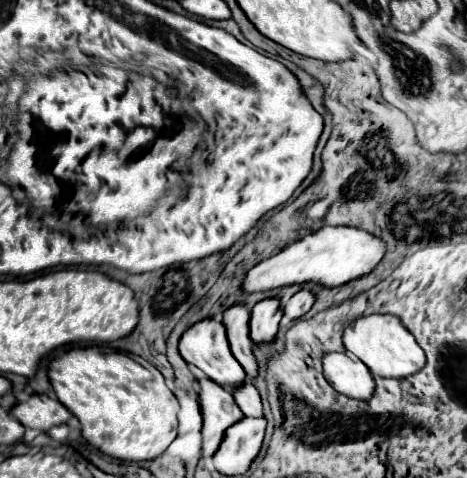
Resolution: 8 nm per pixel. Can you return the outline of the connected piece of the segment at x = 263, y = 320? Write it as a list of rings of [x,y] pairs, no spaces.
[[[268,298],[268,300],[258,302],[252,308],[252,316],[250,316],[250,338],[252,338],[252,342],[256,346],[262,346],[266,342],[274,342],[276,334],[278,334],[280,318],[282,318],[282,310],[278,308],[276,298]]]

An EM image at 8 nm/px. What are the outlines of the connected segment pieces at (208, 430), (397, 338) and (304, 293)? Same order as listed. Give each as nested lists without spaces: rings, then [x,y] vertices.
[[[208,378],[200,380],[200,402],[204,420],[202,456],[210,460],[212,454],[216,454],[216,450],[220,448],[220,442],[224,440],[224,430],[228,430],[232,422],[240,422],[244,414],[240,412],[234,396]]]
[[[372,314],[358,318],[344,330],[344,346],[356,354],[374,376],[382,378],[406,378],[420,372],[426,364],[426,354],[416,342],[414,334],[392,314]]]
[[[300,290],[298,294],[294,294],[288,304],[284,306],[284,316],[294,322],[298,318],[302,318],[310,308],[312,308],[312,302],[314,302],[314,296],[308,292],[308,290]]]

